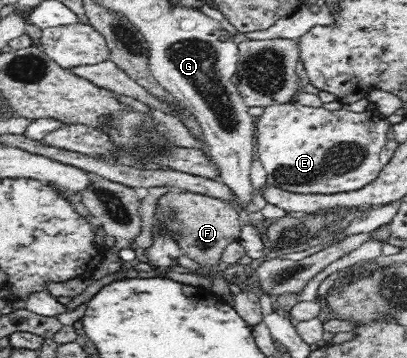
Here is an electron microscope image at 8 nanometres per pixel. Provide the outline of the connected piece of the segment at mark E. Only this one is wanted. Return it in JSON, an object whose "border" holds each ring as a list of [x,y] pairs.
{"border":[[[298,102],[275,103],[264,107],[263,114],[255,119],[255,123],[258,160],[266,170],[267,185],[297,194],[337,194],[367,186],[383,170],[380,154],[388,141],[389,121],[377,107],[351,112],[343,108],[334,111],[324,107],[311,108]]]}

